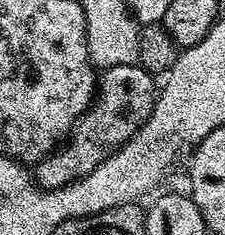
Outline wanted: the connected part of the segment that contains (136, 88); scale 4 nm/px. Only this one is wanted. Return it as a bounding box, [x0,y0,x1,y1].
[35,64,154,189]

